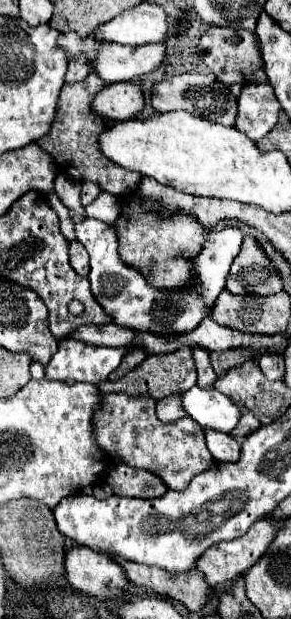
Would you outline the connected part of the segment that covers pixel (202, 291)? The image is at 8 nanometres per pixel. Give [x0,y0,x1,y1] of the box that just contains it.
[75,216,245,334]

